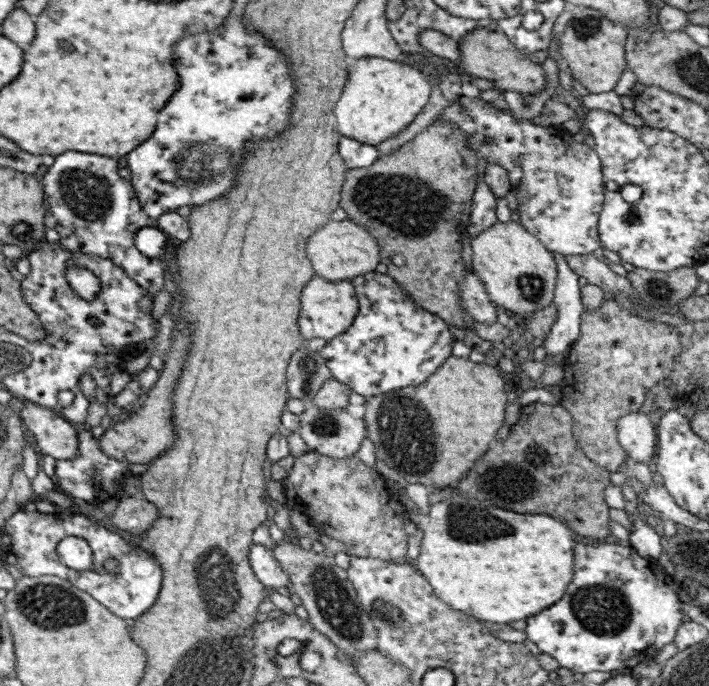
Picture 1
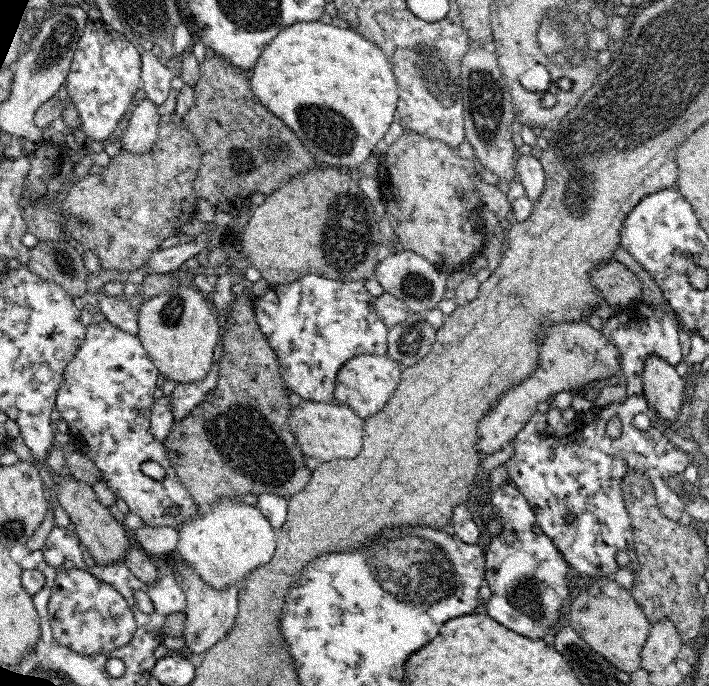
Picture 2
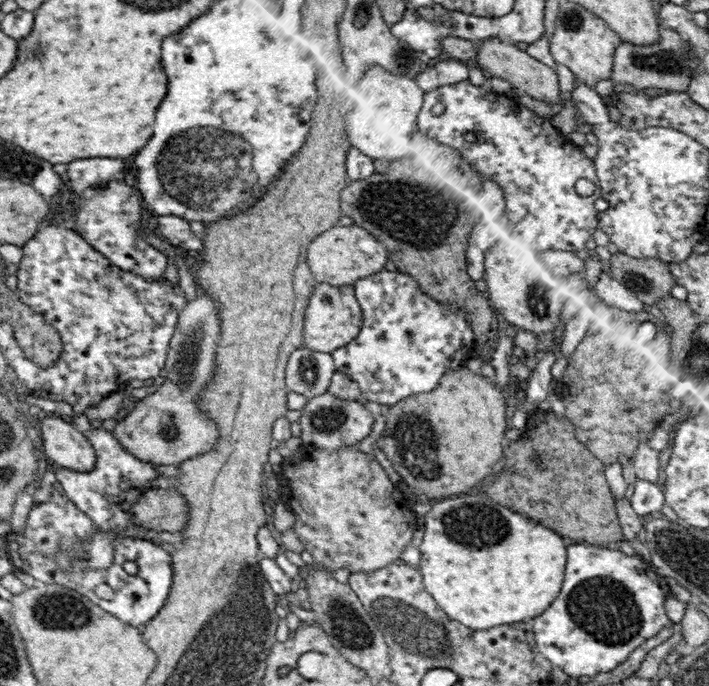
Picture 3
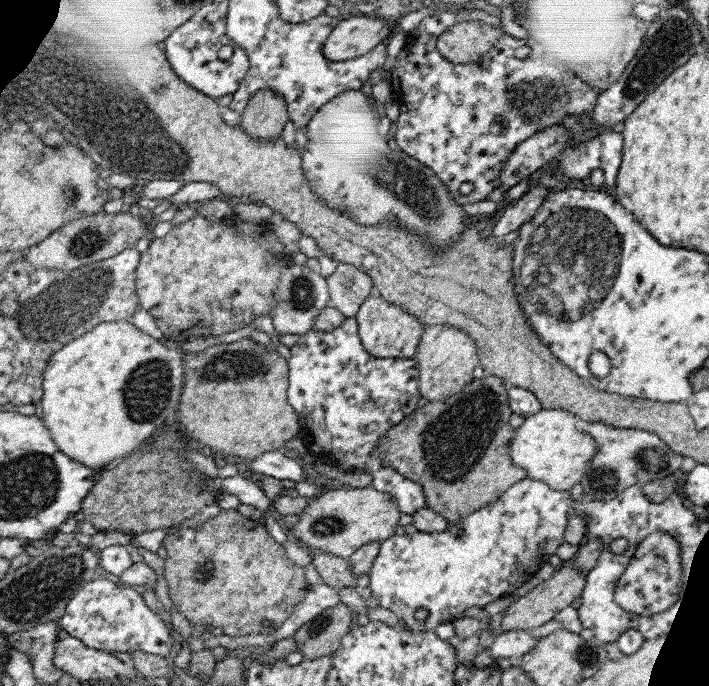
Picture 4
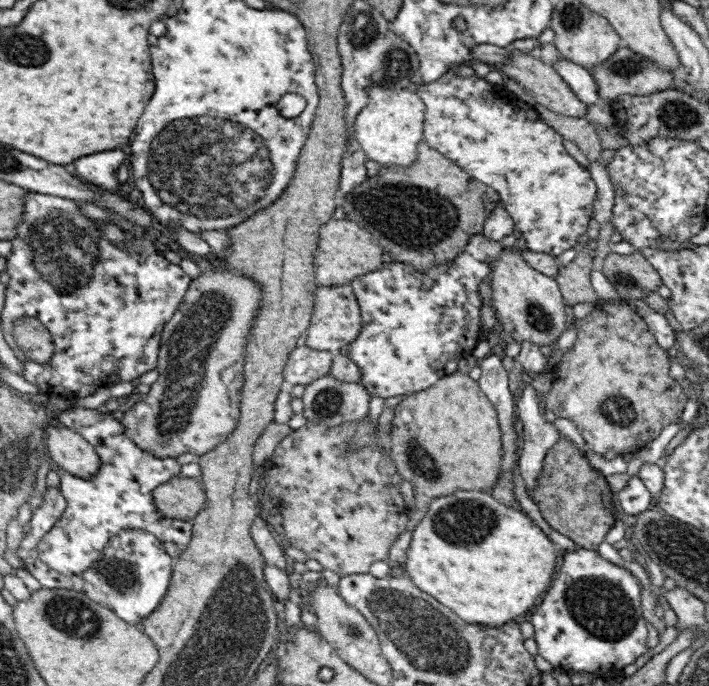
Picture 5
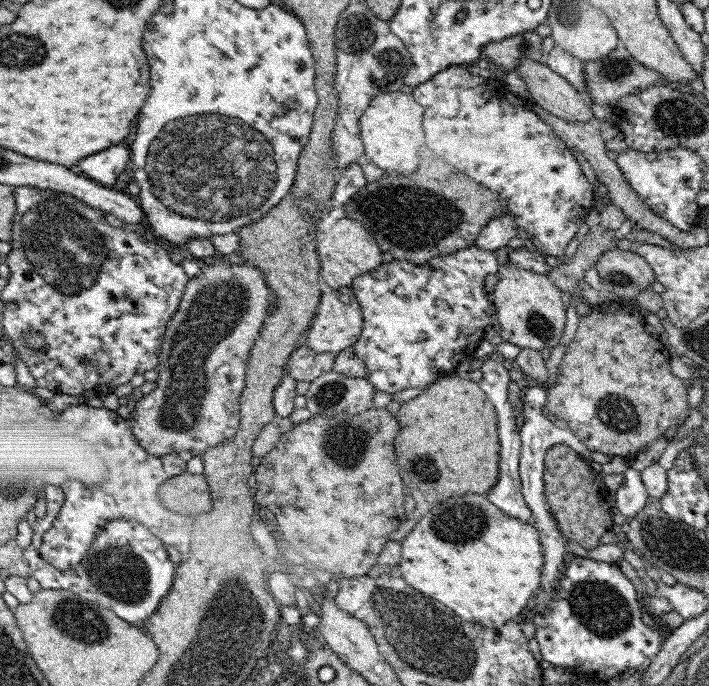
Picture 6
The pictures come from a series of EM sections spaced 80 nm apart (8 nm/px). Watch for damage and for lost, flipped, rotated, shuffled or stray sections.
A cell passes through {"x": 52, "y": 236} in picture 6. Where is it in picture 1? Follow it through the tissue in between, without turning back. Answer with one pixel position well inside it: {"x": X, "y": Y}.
{"x": 96, "y": 337}

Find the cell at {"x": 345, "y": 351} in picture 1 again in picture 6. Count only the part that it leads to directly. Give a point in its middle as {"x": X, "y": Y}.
{"x": 419, "y": 322}

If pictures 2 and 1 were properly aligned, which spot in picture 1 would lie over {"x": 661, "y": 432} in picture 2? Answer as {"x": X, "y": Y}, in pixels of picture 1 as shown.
{"x": 40, "y": 397}

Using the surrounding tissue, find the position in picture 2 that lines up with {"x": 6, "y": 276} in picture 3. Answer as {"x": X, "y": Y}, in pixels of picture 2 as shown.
{"x": 641, "y": 560}

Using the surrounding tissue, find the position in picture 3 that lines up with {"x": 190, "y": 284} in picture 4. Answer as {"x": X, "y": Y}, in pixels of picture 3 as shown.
{"x": 358, "y": 521}

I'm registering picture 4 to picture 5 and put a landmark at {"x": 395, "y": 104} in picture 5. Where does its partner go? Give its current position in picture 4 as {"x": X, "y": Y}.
{"x": 566, "y": 461}

